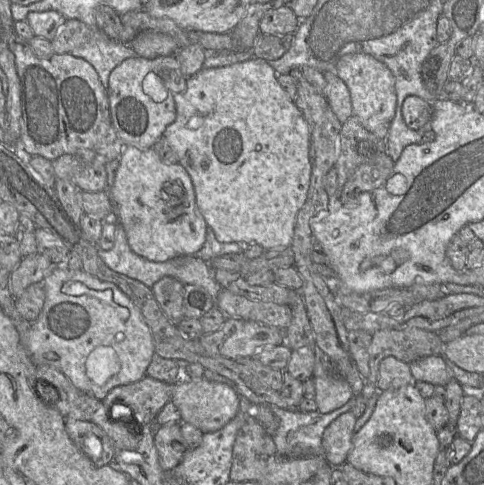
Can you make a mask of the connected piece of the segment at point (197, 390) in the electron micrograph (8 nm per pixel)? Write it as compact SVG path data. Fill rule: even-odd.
M203 377L198 380L182 379L175 383L171 402L180 411L182 423L191 424L206 434L220 430L237 415L239 397L231 386Z

